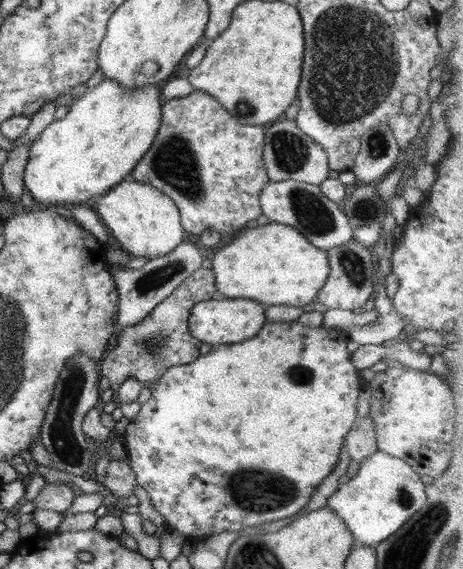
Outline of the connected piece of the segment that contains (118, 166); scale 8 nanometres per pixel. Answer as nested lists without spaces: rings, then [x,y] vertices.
[[[116,80],[100,81],[92,90],[74,99],[68,105],[69,111],[64,119],[50,123],[30,148],[25,165],[23,185],[40,203],[43,209],[59,205],[72,207],[83,204],[95,195],[104,196],[116,184],[130,177],[131,171],[150,149],[162,123],[162,91],[156,84],[144,88],[124,88]]]

